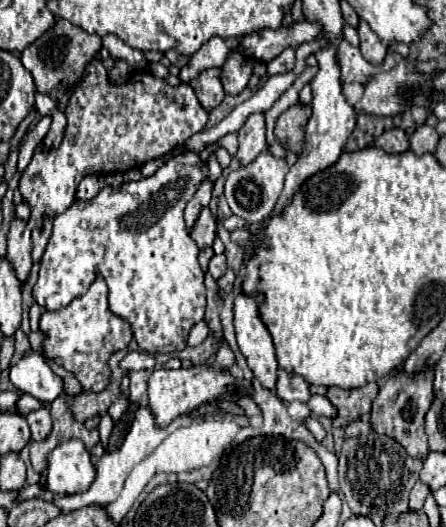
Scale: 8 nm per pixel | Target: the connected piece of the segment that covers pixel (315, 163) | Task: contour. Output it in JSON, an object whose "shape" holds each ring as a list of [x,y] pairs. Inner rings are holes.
{"shape":[[[328,44],[328,46],[324,46],[322,50],[318,50],[314,56],[316,56],[316,60],[318,60],[318,72],[316,72],[316,76],[314,76],[312,82],[310,82],[310,84],[312,84],[312,94],[314,94],[314,98],[312,98],[312,116],[310,116],[310,120],[308,120],[308,124],[306,124],[306,144],[304,144],[304,152],[300,154],[298,162],[290,168],[290,172],[288,172],[288,176],[286,176],[286,184],[284,184],[284,190],[282,190],[282,194],[280,194],[278,204],[276,204],[276,208],[274,208],[274,214],[278,214],[278,212],[290,202],[292,194],[296,192],[296,188],[300,188],[300,184],[302,184],[308,176],[312,176],[312,174],[316,174],[316,172],[320,172],[320,170],[324,170],[324,168],[328,168],[328,166],[332,166],[332,164],[340,158],[342,148],[344,148],[348,136],[352,134],[352,130],[354,130],[354,126],[356,126],[356,112],[354,112],[354,108],[348,104],[348,100],[344,98],[344,94],[342,94],[338,48],[336,48],[334,44]]]}

